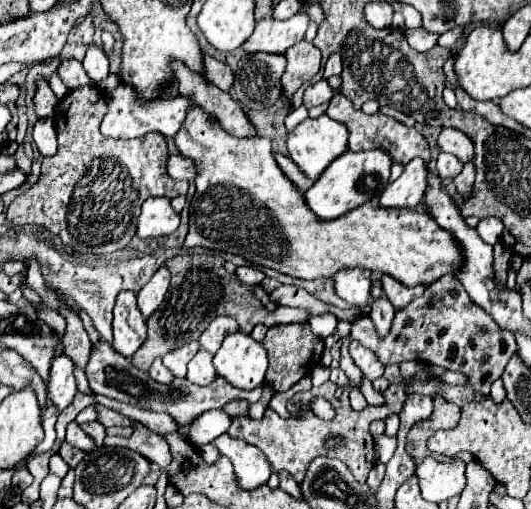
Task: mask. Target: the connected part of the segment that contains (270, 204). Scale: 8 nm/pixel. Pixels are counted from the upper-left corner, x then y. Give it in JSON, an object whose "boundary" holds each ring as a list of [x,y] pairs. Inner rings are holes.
{"boundary":[[[194,96],[186,98],[190,100],[190,108],[182,128],[174,136],[174,144],[180,156],[190,158],[196,164],[198,176],[196,194],[190,208],[190,232],[184,240],[184,248],[204,246],[218,252],[232,252],[248,262],[302,280],[328,278],[334,274],[334,270],[342,270],[342,266],[362,266],[372,272],[382,272],[396,278],[404,286],[414,286],[416,282],[428,286],[444,274],[454,276],[454,266],[458,266],[458,246],[454,246],[454,238],[450,238],[450,234],[446,234],[446,230],[442,230],[426,212],[386,210],[366,202],[358,206],[358,210],[352,210],[350,214],[332,222],[320,220],[308,210],[302,194],[278,168],[269,139],[257,136],[254,142],[248,138],[234,138],[210,118],[212,114],[194,104]]]}

